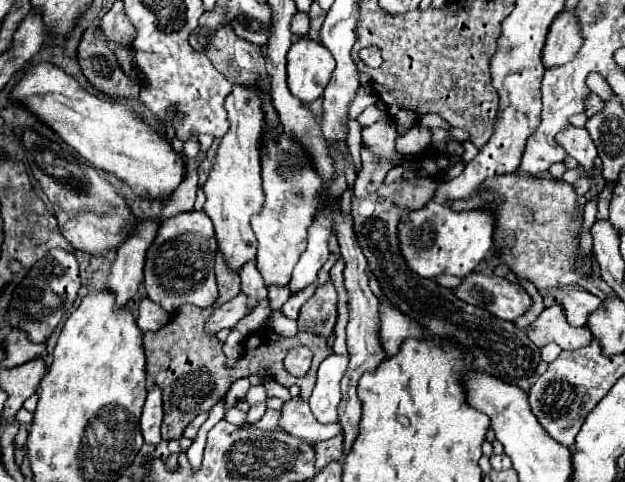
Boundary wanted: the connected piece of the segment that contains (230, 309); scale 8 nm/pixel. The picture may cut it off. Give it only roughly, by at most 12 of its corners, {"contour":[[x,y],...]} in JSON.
{"contour":[[236,295],[208,321],[210,331],[234,327],[248,313],[246,297]]}

